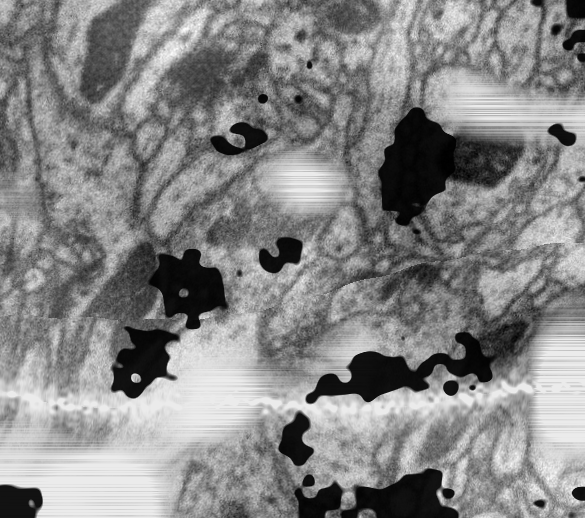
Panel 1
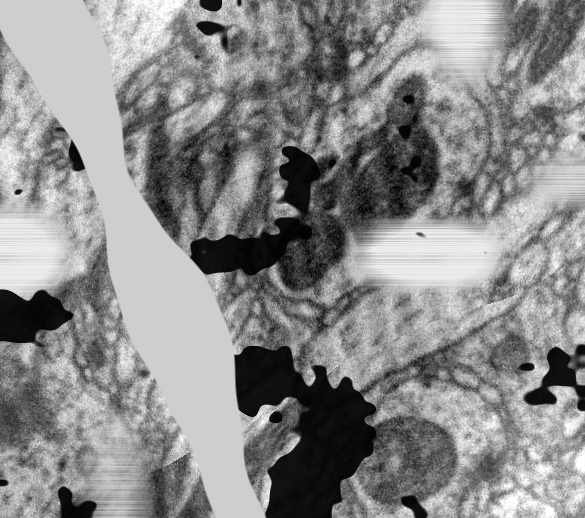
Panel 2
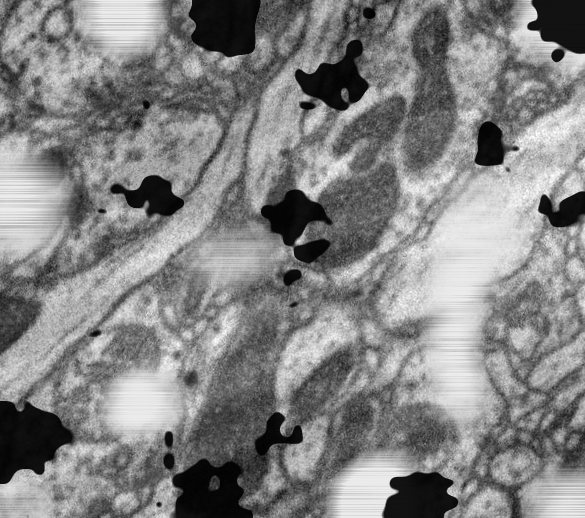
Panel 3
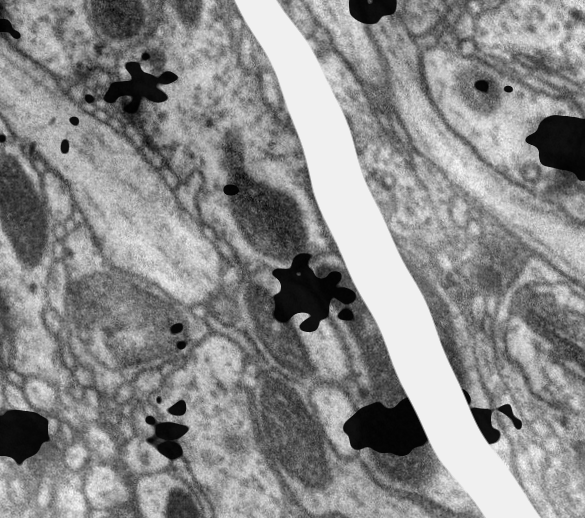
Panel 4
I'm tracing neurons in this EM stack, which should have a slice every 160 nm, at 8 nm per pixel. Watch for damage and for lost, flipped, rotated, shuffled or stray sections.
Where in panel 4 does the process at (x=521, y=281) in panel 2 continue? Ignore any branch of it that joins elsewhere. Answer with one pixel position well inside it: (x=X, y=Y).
(x=57, y=198)

